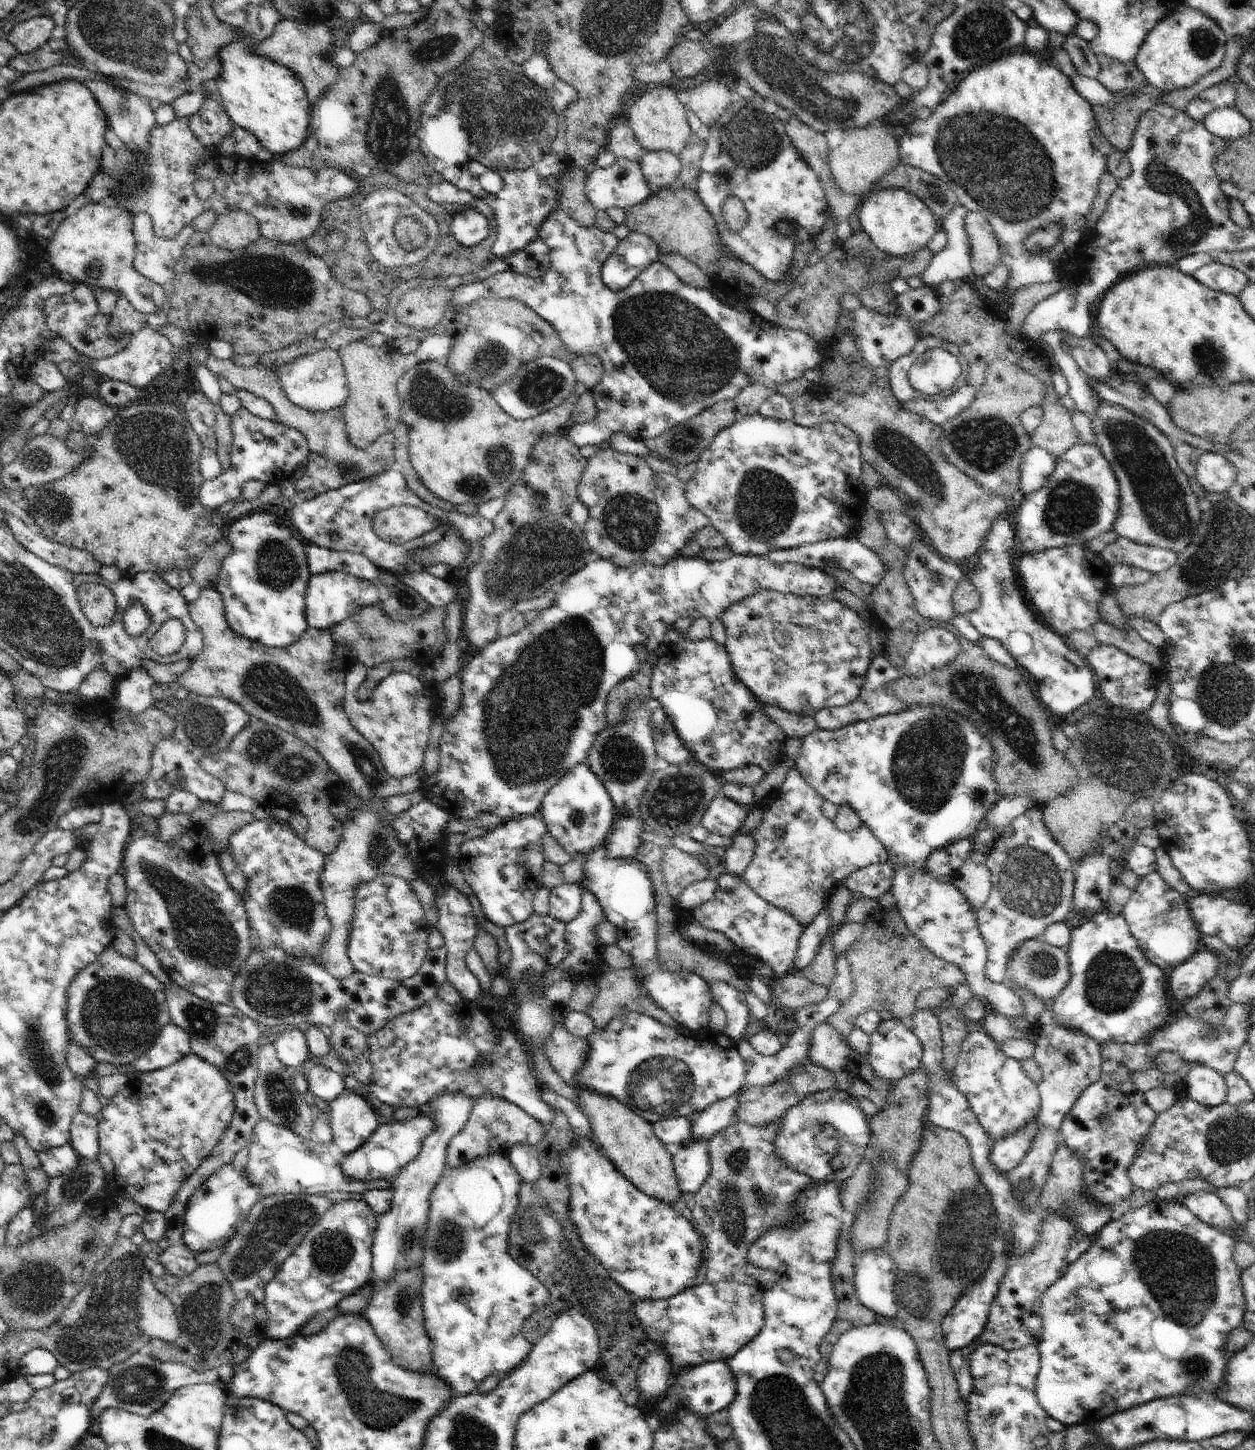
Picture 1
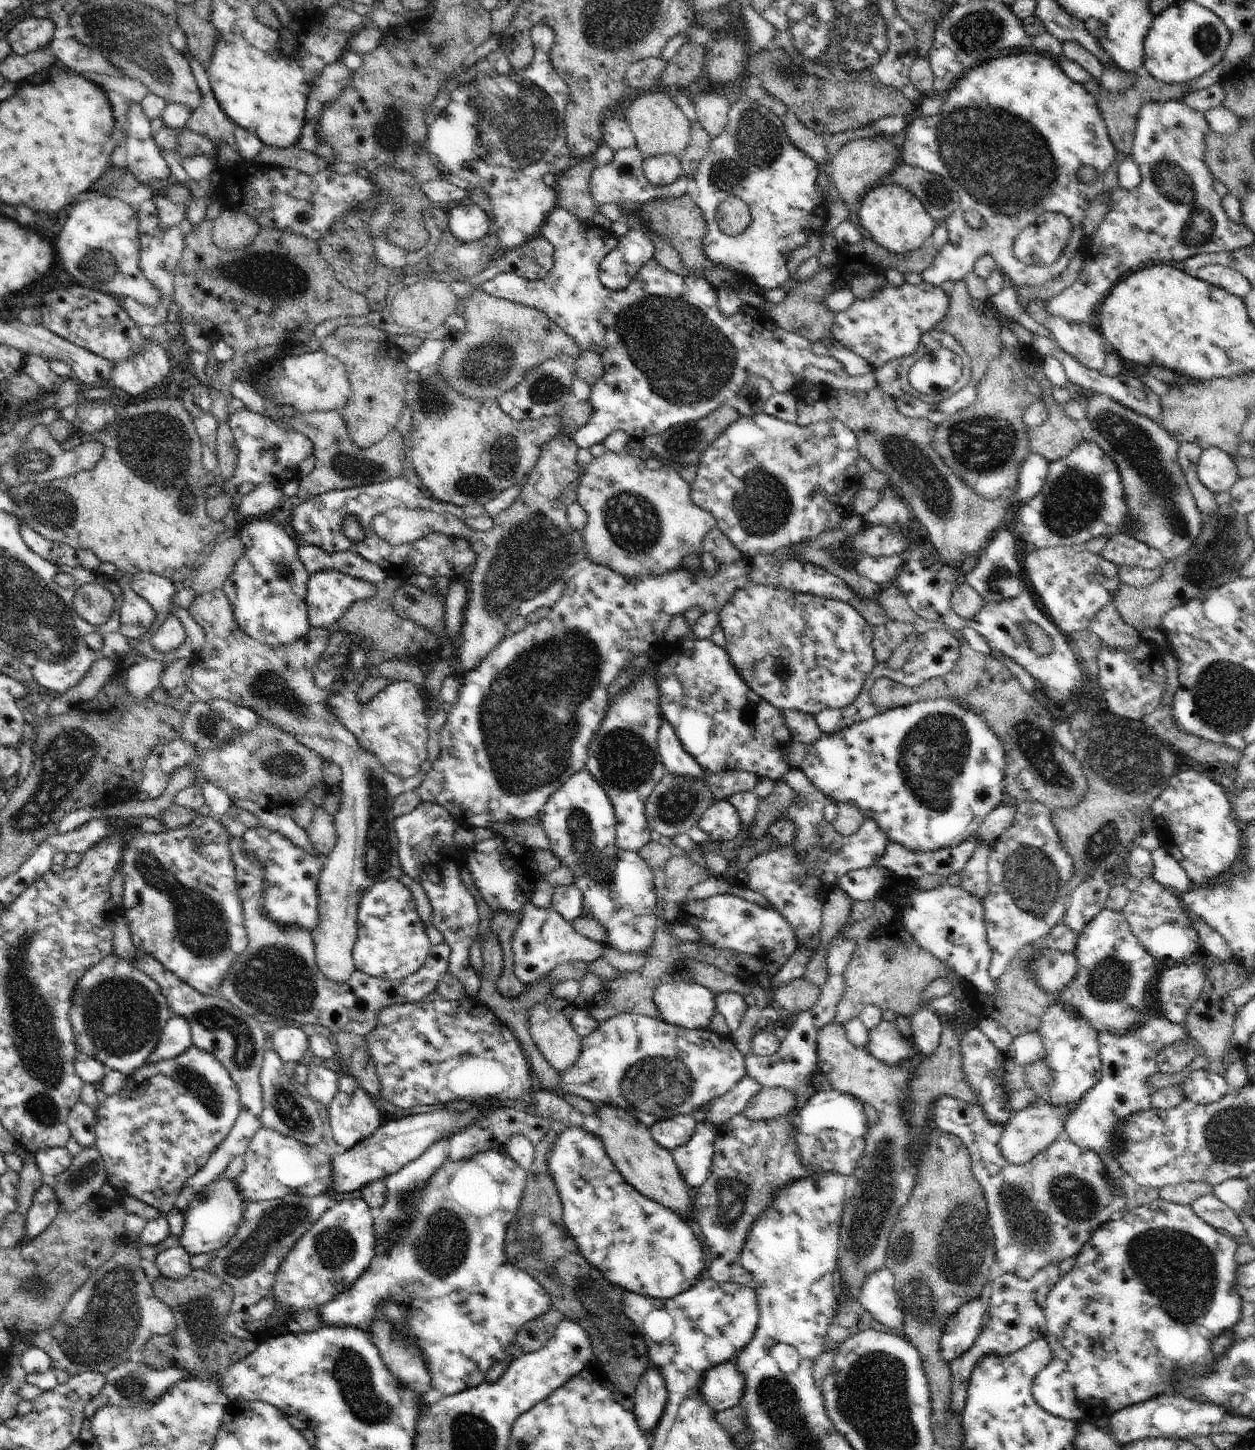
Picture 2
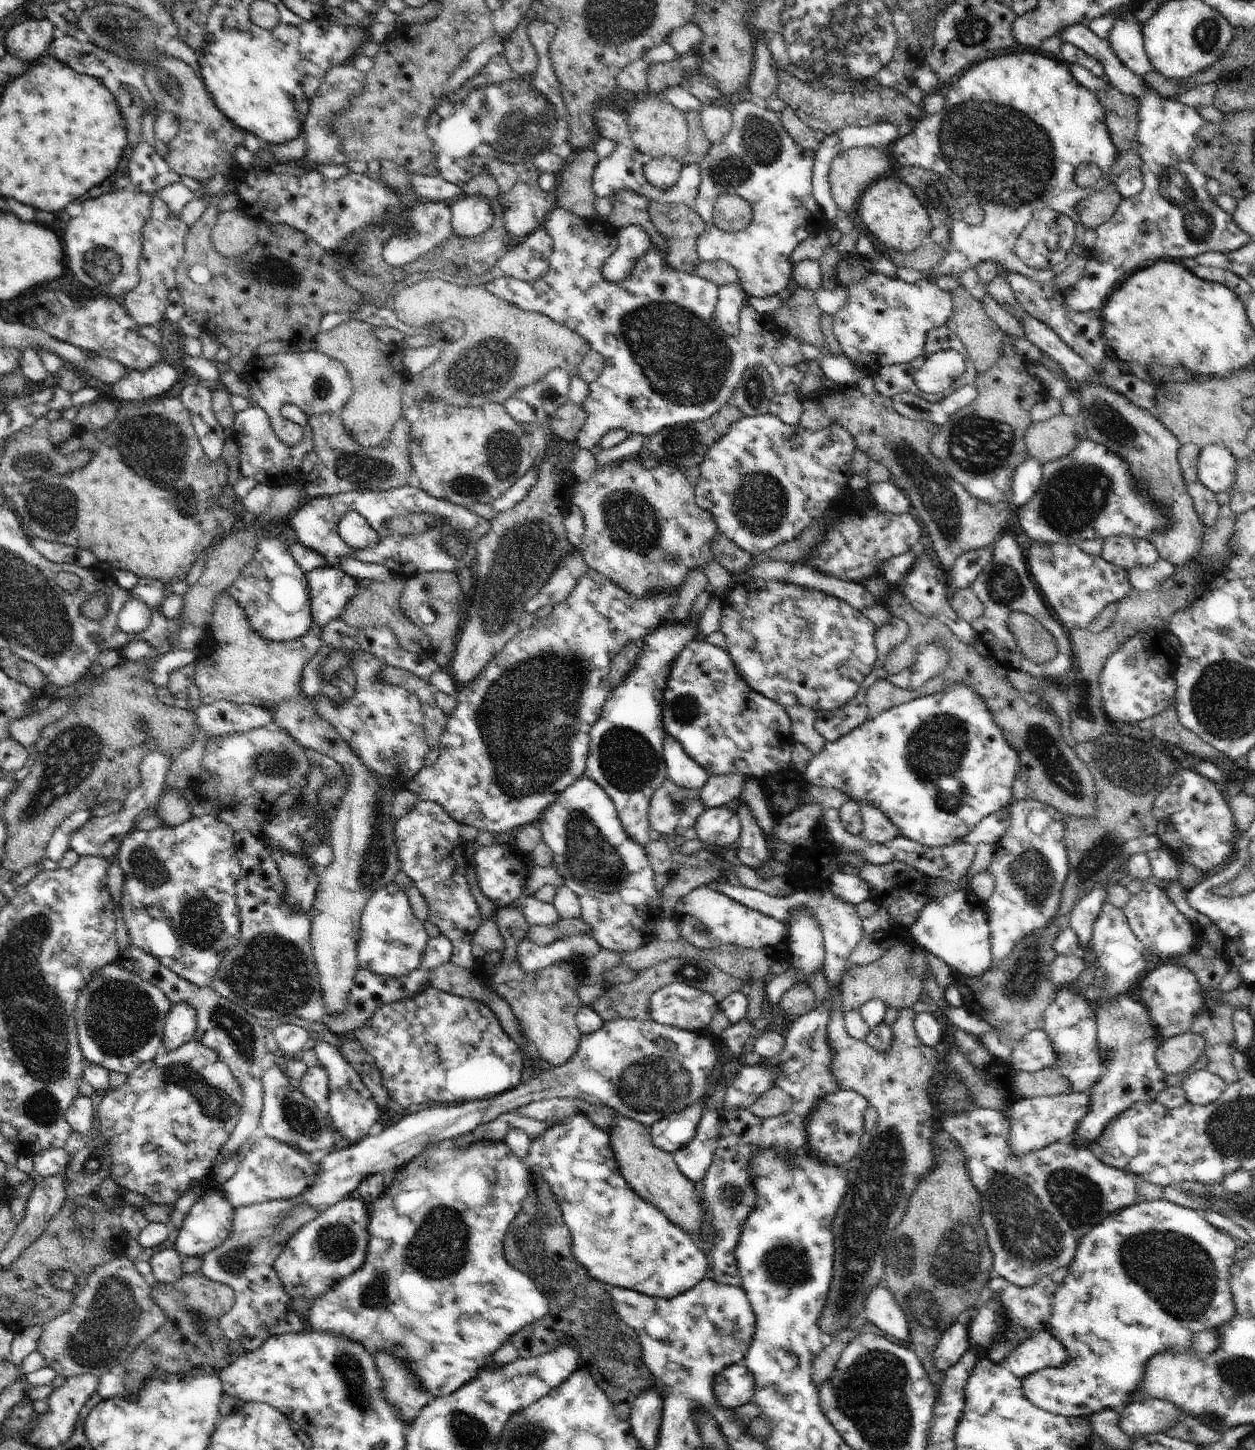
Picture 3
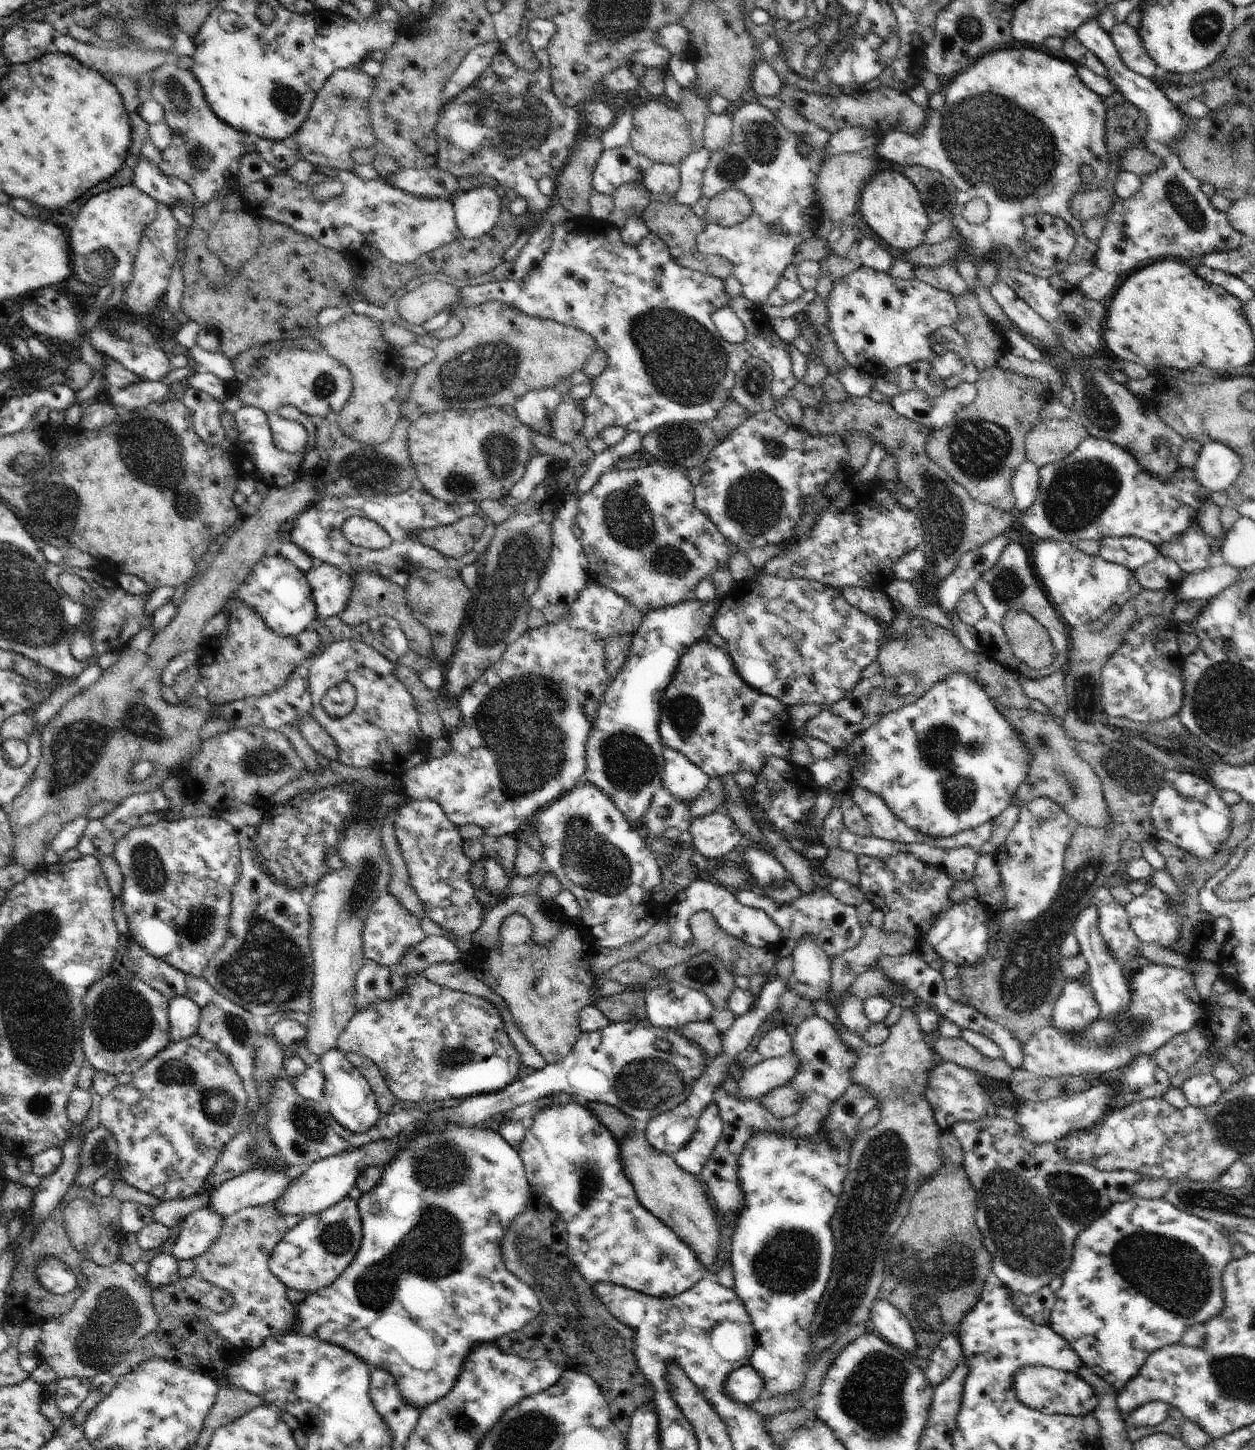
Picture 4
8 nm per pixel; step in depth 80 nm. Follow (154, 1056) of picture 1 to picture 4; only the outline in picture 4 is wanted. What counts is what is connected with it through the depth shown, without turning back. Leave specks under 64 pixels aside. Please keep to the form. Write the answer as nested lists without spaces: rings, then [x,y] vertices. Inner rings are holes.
[[[172,997],[169,1000],[168,1014],[172,1043],[192,1036],[199,1029],[201,1008],[191,997]]]

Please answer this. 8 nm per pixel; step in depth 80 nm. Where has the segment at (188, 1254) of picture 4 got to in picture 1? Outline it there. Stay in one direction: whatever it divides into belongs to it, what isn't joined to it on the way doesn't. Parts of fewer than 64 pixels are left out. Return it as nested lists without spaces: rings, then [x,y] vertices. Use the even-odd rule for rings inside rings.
[[[231,1164],[223,1166],[213,1174],[190,1198],[186,1212],[183,1214],[183,1233],[180,1243],[186,1245],[193,1253],[205,1253],[224,1249],[230,1239],[242,1228],[252,1207],[264,1197],[253,1187],[245,1176],[245,1170],[238,1172]]]

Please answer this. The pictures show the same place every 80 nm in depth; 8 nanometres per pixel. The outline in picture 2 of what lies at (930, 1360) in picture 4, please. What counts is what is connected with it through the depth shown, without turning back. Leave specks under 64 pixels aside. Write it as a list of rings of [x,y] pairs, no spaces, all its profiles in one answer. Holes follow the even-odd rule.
[[[979,1297],[964,1303],[950,1317],[939,1340],[941,1356],[948,1364],[970,1350],[980,1336],[987,1316],[987,1308]]]

